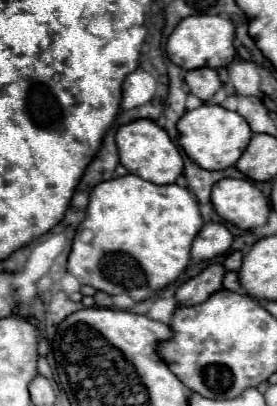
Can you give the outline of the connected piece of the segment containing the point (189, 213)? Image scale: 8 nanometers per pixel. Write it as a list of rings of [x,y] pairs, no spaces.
[[[127,173],[123,177],[103,181],[91,191],[87,217],[77,227],[67,271],[77,277],[81,285],[91,285],[109,295],[127,293],[135,301],[143,301],[145,297],[171,285],[185,271],[191,243],[201,227],[203,219],[199,213],[199,203],[189,189],[179,187],[177,183],[155,185],[137,175]]]

